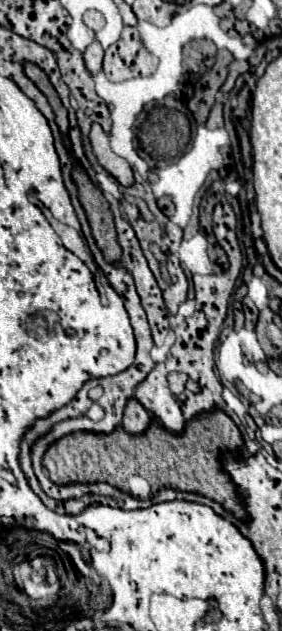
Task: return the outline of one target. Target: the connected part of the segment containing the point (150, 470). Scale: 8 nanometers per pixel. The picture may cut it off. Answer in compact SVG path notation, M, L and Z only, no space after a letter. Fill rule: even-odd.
M211 410L195 416L185 424L183 432L169 432L157 418L151 420L149 428L141 434L129 434L123 426L117 426L111 434L73 432L55 440L45 456L43 466L55 484L71 482L109 482L119 490L129 492L127 480L139 474L149 480L153 494L159 488L175 488L203 494L223 504L237 518L245 518L245 508L235 492L233 482L221 470L219 456L225 450L237 450L243 444L243 436L235 422L223 410Z

